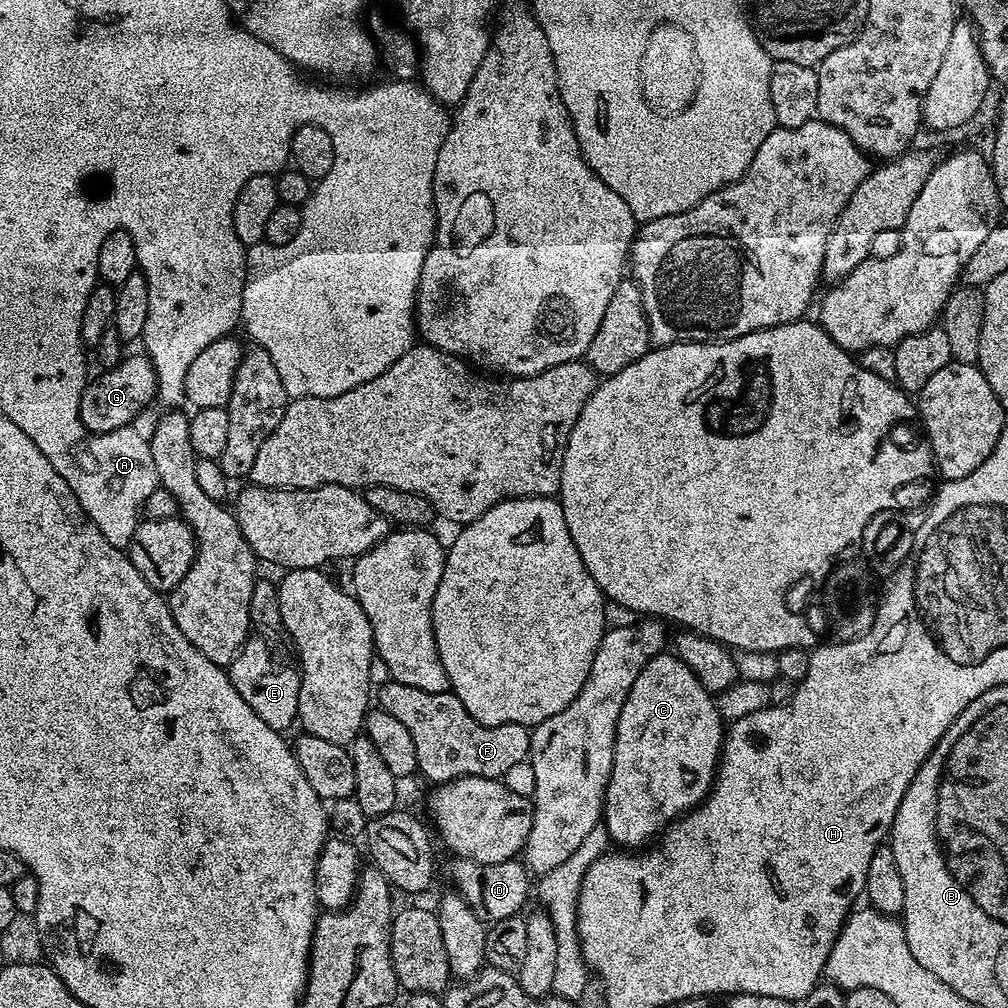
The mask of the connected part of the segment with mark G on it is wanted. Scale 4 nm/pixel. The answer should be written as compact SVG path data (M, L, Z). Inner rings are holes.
M125 355L116 362L121 364L116 364L109 372L102 373L93 384L92 381L85 383L84 393L80 395L80 416L89 431L112 431L131 425L136 415L145 411L155 401L156 371L147 355L139 355Z

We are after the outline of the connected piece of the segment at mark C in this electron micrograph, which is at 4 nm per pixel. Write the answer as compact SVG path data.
M661 654L646 662L642 674L634 678L630 694L626 694L616 727L612 777L604 795L602 817L609 841L624 850L643 849L649 842L655 841L672 821L701 804L716 778L725 731L726 724L713 693L704 689L686 662L674 654Z

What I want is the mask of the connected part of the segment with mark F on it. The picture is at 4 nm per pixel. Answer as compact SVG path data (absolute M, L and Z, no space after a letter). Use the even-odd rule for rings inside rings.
M397 680L378 688L379 707L386 709L414 738L414 750L418 750L418 772L432 780L433 785L445 784L463 776L481 776L498 780L504 777L510 766L527 760L530 750L531 731L523 724L503 724L486 726L478 722L462 706L462 702L452 691L427 692L414 690Z

